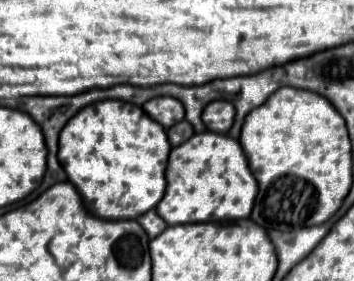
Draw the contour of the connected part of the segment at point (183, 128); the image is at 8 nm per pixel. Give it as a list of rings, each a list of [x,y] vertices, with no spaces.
[[[181,121],[177,125],[173,125],[171,129],[167,129],[167,135],[169,135],[169,143],[173,147],[185,143],[185,139],[189,139],[193,135],[193,125],[189,121]]]

